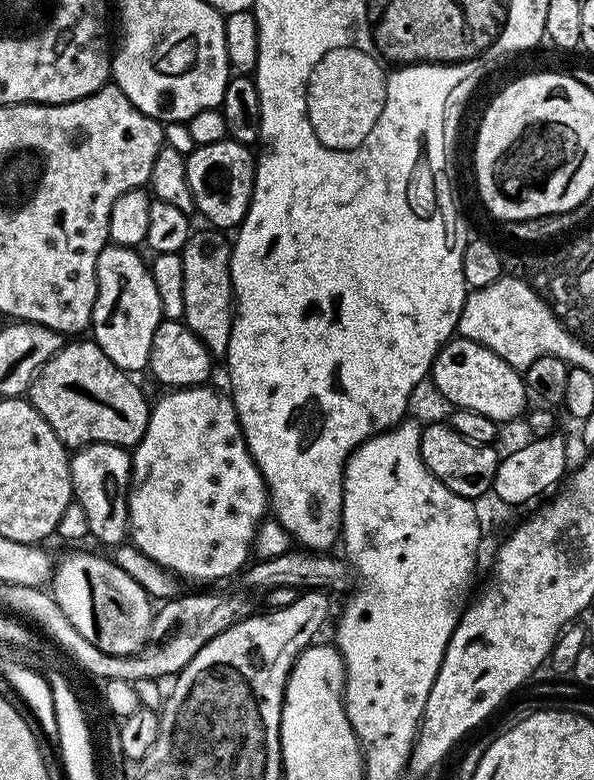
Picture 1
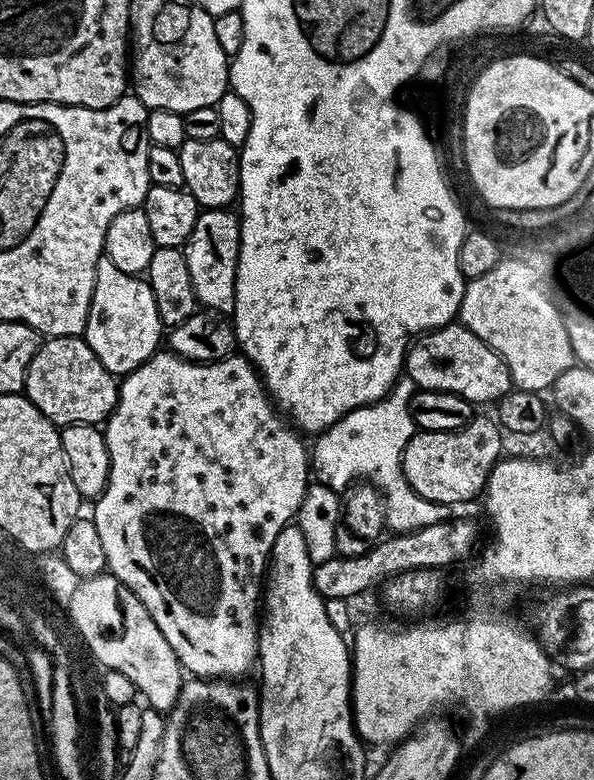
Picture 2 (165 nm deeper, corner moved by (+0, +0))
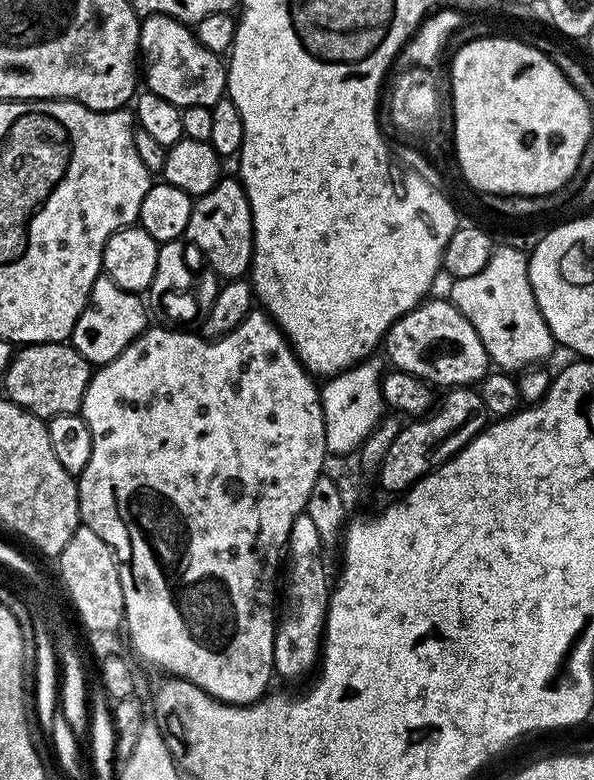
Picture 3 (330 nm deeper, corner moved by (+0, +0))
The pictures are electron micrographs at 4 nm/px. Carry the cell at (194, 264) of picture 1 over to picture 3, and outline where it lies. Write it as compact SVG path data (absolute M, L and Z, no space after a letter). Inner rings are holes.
M221 178L206 194L195 197L184 236L204 255L205 265L225 281L239 280L251 269L252 211L239 179Z

